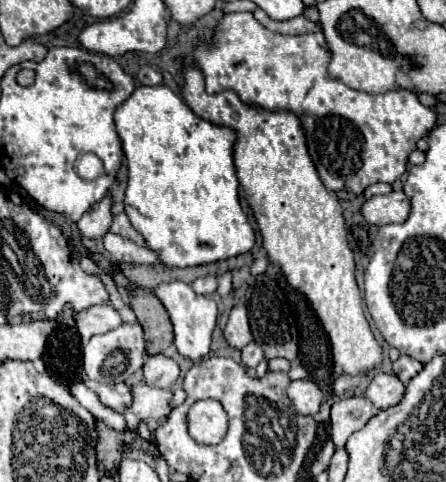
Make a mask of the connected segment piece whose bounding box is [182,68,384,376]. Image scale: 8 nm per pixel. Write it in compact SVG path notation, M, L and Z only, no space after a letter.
M186 68L184 78L186 78L186 84L184 84L182 92L184 92L186 104L192 108L192 112L216 126L228 126L236 132L234 166L236 166L238 182L240 182L242 190L246 192L248 206L260 228L262 246L268 254L268 262L280 266L280 272L286 276L286 282L308 298L312 310L316 312L318 320L324 326L324 332L328 334L334 364L340 366L342 372L350 374L350 376L368 374L372 368L382 364L382 358L384 358L382 346L374 338L374 334L368 326L368 320L364 316L362 294L360 294L360 288L354 278L354 260L352 260L352 252L350 252L348 240L346 240L342 206L340 206L336 194L328 192L324 188L322 180L318 178L318 172L306 150L304 132L302 132L298 116L292 112L286 112L286 110L268 112L262 108L248 106L232 90L224 90L220 94L208 94L204 90L204 76L198 68Z

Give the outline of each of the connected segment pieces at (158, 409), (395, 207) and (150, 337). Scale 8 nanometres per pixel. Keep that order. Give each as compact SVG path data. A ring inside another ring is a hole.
M144 382L134 384L132 386L132 404L124 410L128 430L136 434L138 424L146 422L150 432L154 432L170 416L170 412L172 412L170 400L172 400L172 390L152 388Z
M390 192L384 196L372 196L360 208L364 220L372 226L384 226L392 222L404 222L410 212L410 202L404 192Z
M150 290L130 292L130 304L144 328L146 354L160 354L174 342L172 322L160 300Z

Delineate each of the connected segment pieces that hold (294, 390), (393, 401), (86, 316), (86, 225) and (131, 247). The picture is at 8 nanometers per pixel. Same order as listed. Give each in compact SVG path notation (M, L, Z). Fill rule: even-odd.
M308 380L290 382L286 392L300 414L315 415L315 398L322 398L322 390L314 382Z
M378 374L376 378L370 380L366 388L366 398L374 404L380 406L380 410L396 406L404 398L404 384L398 376L394 374Z
M100 304L86 308L84 312L72 314L74 328L82 338L90 338L94 334L104 334L122 324L120 314L110 304Z
M106 196L102 202L94 204L94 206L78 220L80 236L84 236L84 238L102 238L102 236L108 232L110 224L112 224L110 206L112 206L110 196Z
M108 232L104 238L104 248L110 252L110 256L116 260L116 262L128 262L128 264L154 264L158 262L156 254L146 248L146 246L136 246L134 242L122 238L122 236L116 236L112 232Z

